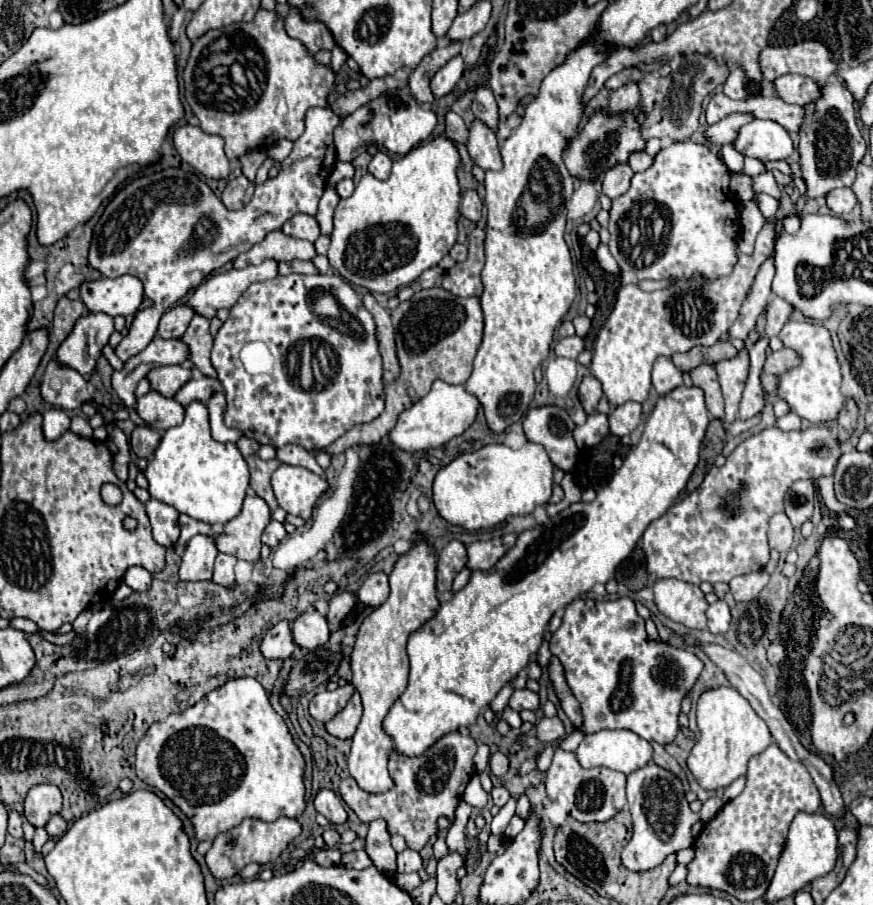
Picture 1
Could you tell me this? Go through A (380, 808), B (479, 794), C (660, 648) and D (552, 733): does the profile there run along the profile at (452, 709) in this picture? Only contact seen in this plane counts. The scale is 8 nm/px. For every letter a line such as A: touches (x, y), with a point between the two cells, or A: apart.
A: touches (429, 746)
B: apart
C: touches (573, 600)
D: apart

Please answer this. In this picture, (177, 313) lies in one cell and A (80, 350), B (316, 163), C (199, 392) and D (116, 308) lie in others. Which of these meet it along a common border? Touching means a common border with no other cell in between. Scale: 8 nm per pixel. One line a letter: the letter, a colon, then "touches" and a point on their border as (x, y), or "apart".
A: apart
B: touches (159, 320)
C: apart
D: apart

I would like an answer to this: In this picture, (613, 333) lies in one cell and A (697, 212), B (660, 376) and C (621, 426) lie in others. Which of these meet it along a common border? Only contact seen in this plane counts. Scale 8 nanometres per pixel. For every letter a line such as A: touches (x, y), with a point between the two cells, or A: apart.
A: touches (710, 281)
B: touches (653, 364)
C: touches (626, 401)

